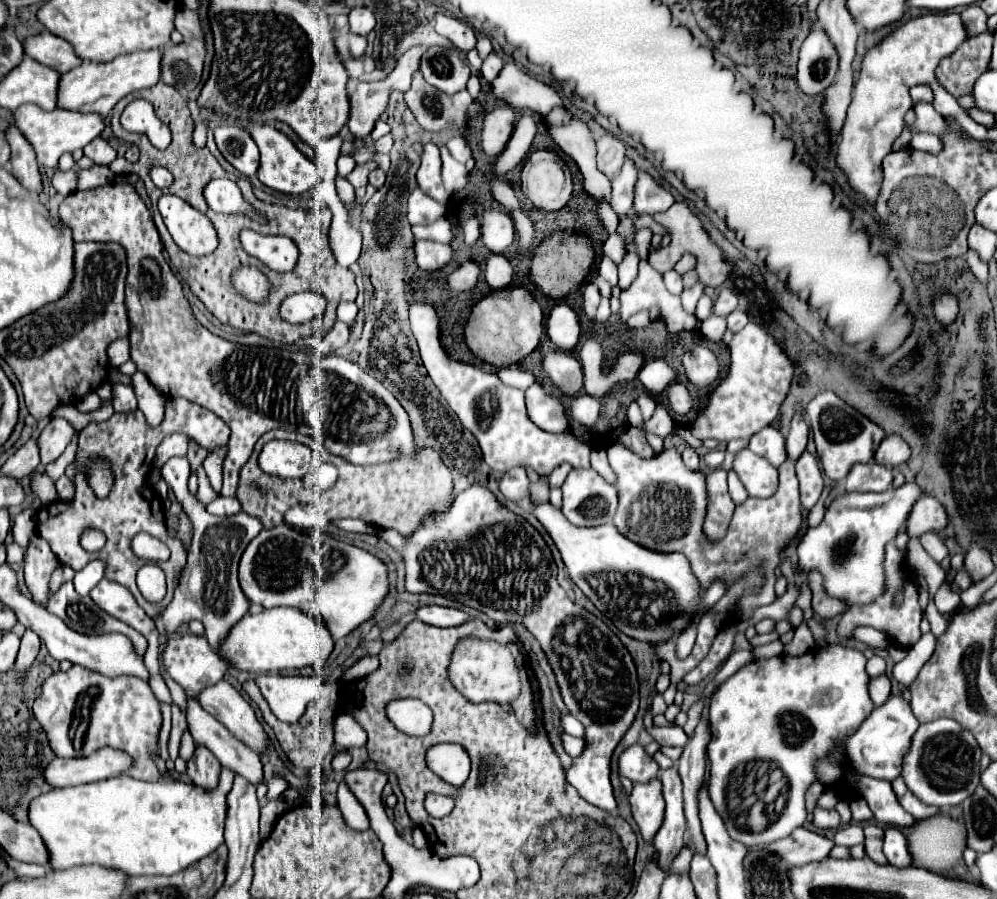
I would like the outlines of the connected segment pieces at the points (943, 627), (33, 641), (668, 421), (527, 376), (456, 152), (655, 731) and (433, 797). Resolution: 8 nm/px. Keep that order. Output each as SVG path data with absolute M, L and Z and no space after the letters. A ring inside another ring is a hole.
M929 603L927 611L925 611L925 617L929 619L929 623L931 623L931 633L933 633L935 637L939 637L939 635L943 635L943 633L947 631L949 619L947 619L945 615L941 615L941 613L935 609L933 603Z
M27 629L25 635L21 637L21 649L19 649L19 655L17 655L17 661L15 661L19 671L25 671L35 661L37 653L39 653L39 647L41 647L39 635L35 635L35 631Z
M657 405L655 415L653 415L649 421L645 421L643 429L645 429L647 433L651 433L651 435L659 435L659 437L665 439L665 437L669 437L669 435L673 433L675 423L673 423L673 419L669 417L669 413L665 411L665 407Z
M513 367L501 369L497 375L499 375L499 379L501 379L505 385L519 387L519 389L523 389L523 391L537 381L533 373L529 373L529 371L525 371L525 369L519 369L519 367L515 367L515 369L513 369Z
M463 137L451 139L451 141L447 143L447 147L449 147L451 155L453 155L457 161L461 161L461 163L465 163L467 159L471 159L471 149L469 149L469 145L467 145L467 141L465 141Z
M653 725L651 729L647 729L647 733L659 743L659 745L677 745L683 747L687 743L687 735L681 727L677 725L667 725L667 727L657 727Z
M430 793L426 796L424 805L430 815L442 818L451 813L455 803L451 797Z

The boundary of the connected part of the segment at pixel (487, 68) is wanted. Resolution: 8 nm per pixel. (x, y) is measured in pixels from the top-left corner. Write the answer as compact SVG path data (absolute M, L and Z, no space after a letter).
M491 51L491 55L483 61L483 67L481 67L481 75L483 75L483 79L485 81L493 81L497 75L499 75L499 71L503 69L503 61L499 59L499 55L495 53L495 51Z

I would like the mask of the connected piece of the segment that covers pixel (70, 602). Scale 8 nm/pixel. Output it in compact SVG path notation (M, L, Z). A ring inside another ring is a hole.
M73 581L63 583L61 589L51 595L47 611L63 619L63 623L81 631L83 635L103 635L118 631L130 638L140 657L146 652L148 644L143 635L119 619L107 615L95 605L95 601L91 601L89 595L81 597L77 591L73 591Z

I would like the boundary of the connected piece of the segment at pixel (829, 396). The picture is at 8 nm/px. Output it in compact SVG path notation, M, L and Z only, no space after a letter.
M833 391L819 393L807 405L807 415L811 419L811 429L813 429L813 437L815 437L815 445L817 445L817 455L821 459L823 469L825 469L825 475L835 483L845 479L855 463L871 461L879 443L885 437L885 431L879 425L875 425L865 415L855 411L851 405L847 405L843 399L839 399Z

